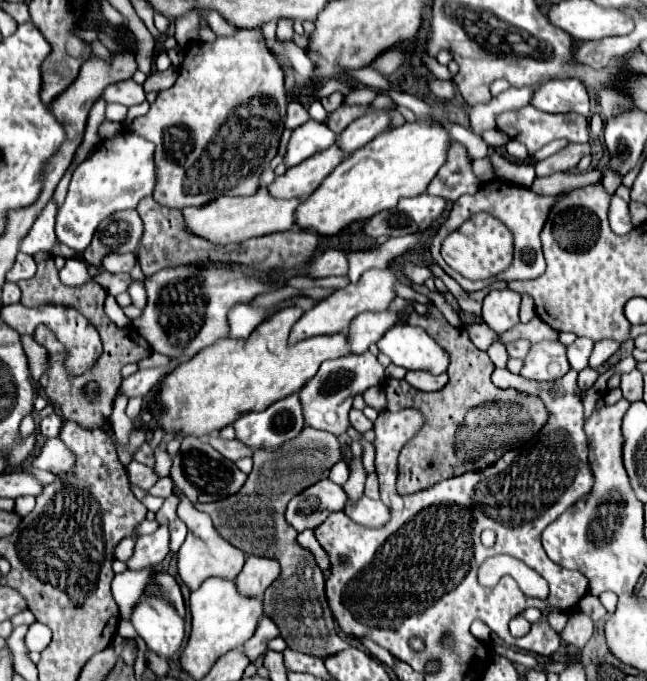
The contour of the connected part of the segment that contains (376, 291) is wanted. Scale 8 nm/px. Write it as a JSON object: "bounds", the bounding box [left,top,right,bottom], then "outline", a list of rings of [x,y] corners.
{"bounds":[289,265,401,343],"outline":[[[389,265],[385,269],[369,269],[369,271],[365,271],[357,283],[349,283],[347,287],[337,289],[331,297],[321,301],[317,307],[305,311],[303,317],[293,325],[289,343],[295,343],[295,341],[307,339],[307,337],[315,337],[315,335],[331,335],[331,333],[347,331],[347,327],[349,327],[349,323],[353,321],[355,315],[359,315],[363,311],[389,309],[391,301],[397,297],[395,283],[399,281],[399,275],[401,275],[401,271],[399,271],[397,265]]]}

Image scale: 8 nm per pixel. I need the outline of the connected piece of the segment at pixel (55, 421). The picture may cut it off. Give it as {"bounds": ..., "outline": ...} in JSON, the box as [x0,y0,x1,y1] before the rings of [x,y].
{"bounds":[39,413,63,437],"outline":[[[53,413],[53,415],[45,417],[45,419],[39,423],[39,433],[45,435],[45,437],[57,437],[59,431],[61,431],[61,425],[63,425],[61,417]]]}

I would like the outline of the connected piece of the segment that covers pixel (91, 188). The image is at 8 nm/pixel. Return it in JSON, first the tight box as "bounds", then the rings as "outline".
{"bounds":[57,131,157,253],"outline":[[[125,131],[125,135],[121,133],[117,137],[103,139],[97,149],[73,171],[67,197],[57,213],[57,239],[67,247],[83,253],[103,219],[111,217],[117,211],[137,209],[141,199],[151,197],[157,183],[153,151],[155,145],[151,141],[131,131]]]}

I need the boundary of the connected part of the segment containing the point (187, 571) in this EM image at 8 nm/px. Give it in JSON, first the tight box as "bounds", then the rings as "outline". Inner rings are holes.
{"bounds":[177,493,247,591],"outline":[[[177,493],[177,497],[181,499],[179,519],[185,521],[185,525],[189,529],[185,543],[181,545],[181,549],[177,553],[177,557],[179,557],[177,567],[179,567],[181,579],[189,585],[191,591],[195,591],[205,579],[209,579],[213,575],[219,575],[219,577],[225,577],[225,579],[235,579],[241,573],[247,555],[239,547],[235,547],[229,541],[225,541],[223,537],[219,537],[219,533],[213,527],[211,517],[207,513],[201,513],[201,511],[193,509],[193,505],[181,493]]]}

